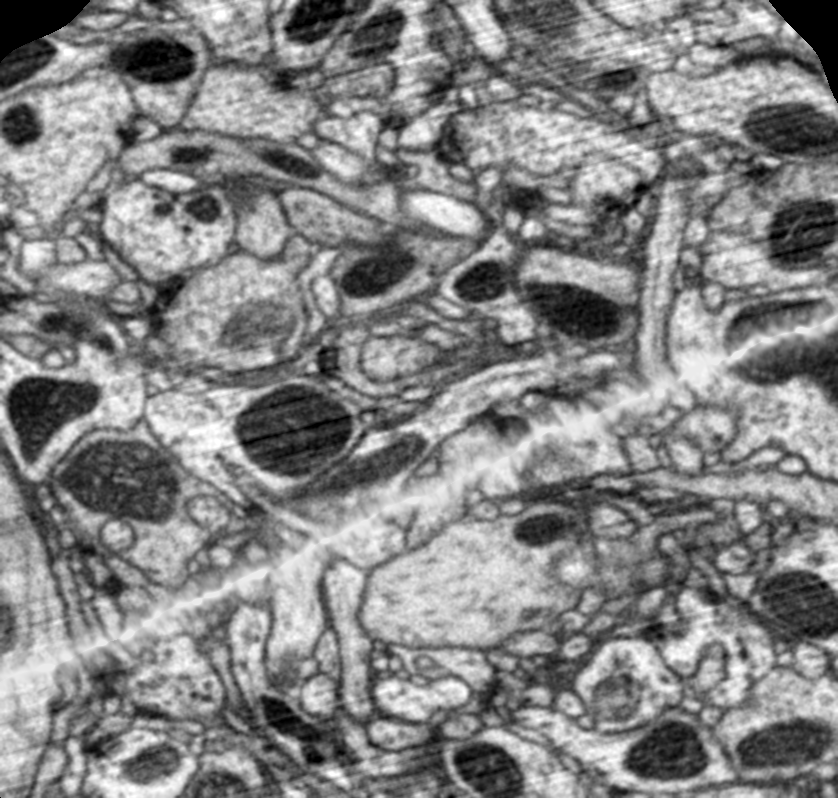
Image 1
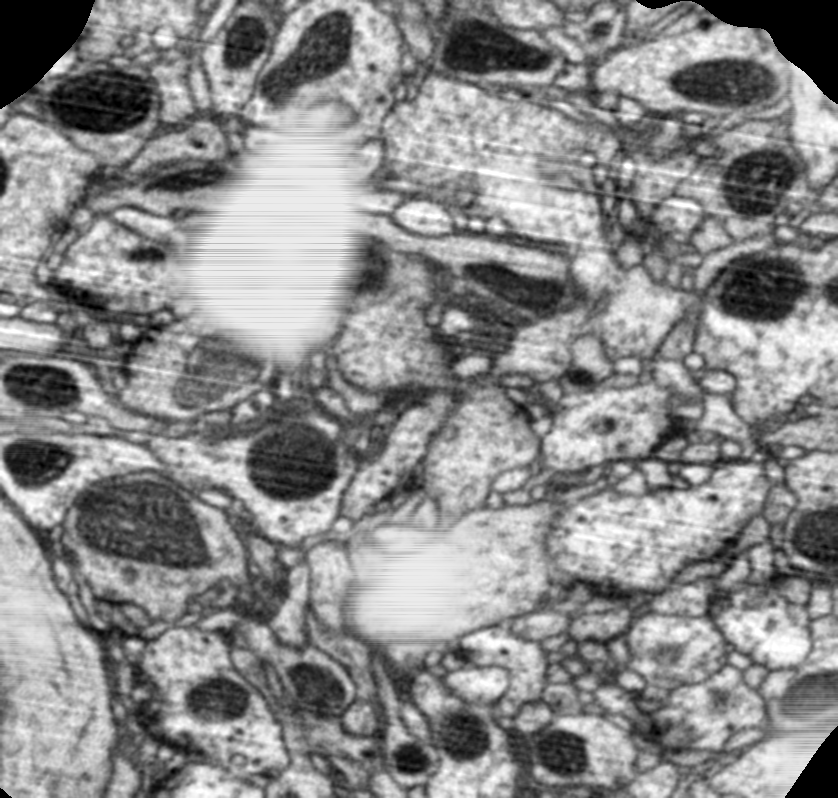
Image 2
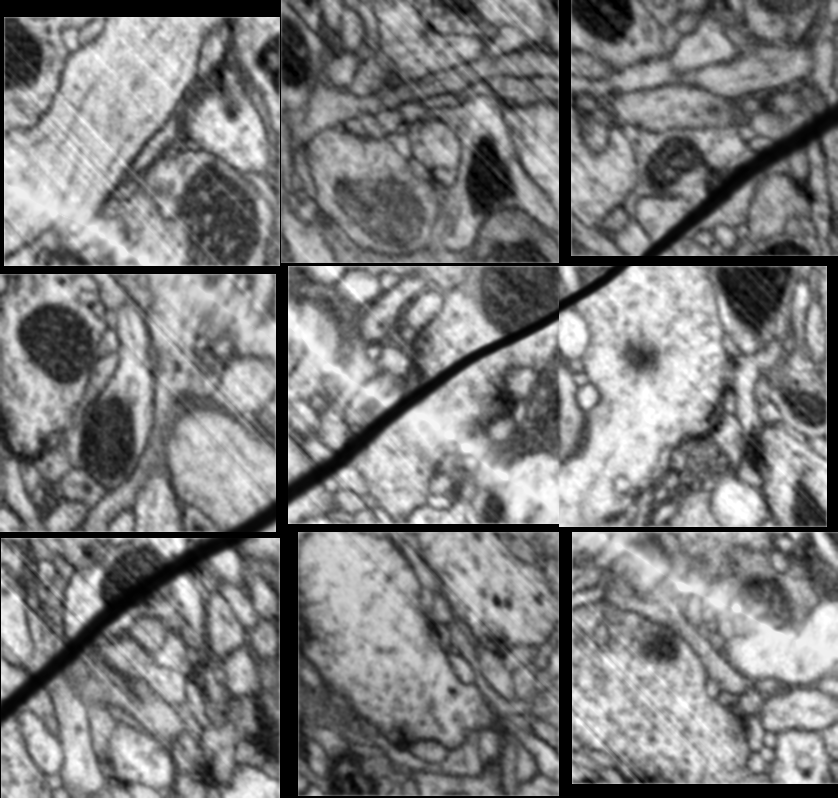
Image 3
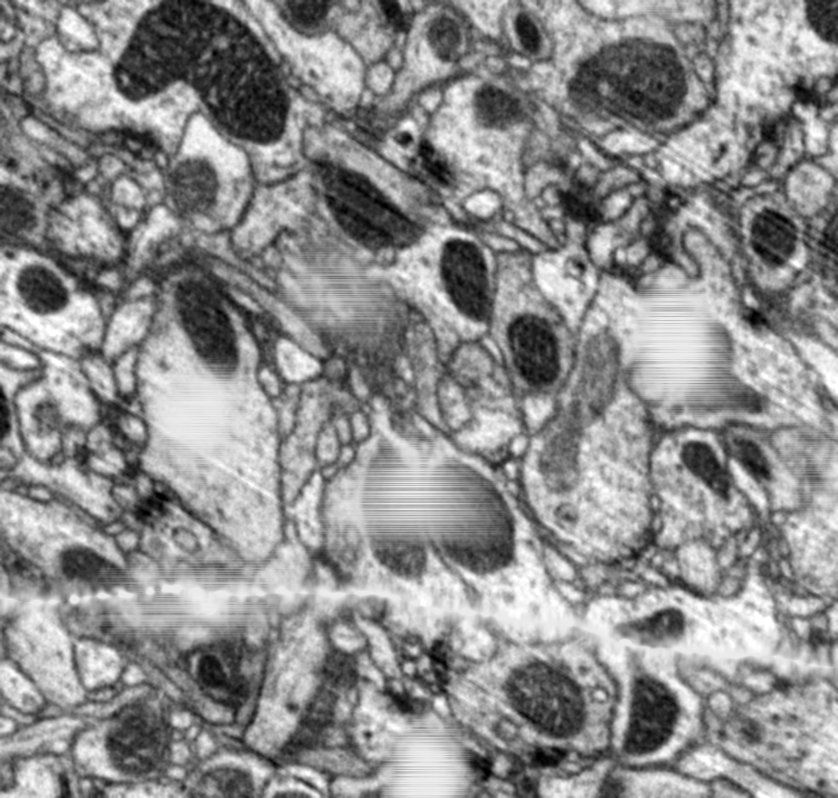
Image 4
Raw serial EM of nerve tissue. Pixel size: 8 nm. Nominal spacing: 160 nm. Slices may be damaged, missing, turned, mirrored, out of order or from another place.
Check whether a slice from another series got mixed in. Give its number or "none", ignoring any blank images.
none

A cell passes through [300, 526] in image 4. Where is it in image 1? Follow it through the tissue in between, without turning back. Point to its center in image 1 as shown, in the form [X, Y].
[365, 547]

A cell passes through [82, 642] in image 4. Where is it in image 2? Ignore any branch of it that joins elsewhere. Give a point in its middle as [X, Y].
[478, 772]

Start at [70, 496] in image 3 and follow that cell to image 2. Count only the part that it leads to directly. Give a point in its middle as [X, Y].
[360, 719]

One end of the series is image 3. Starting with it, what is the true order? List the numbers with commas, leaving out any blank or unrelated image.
3, 2, 1, 4

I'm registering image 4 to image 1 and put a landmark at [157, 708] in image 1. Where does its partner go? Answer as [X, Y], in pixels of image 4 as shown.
[341, 786]

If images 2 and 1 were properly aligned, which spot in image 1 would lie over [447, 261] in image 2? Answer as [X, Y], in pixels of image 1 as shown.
[476, 262]

